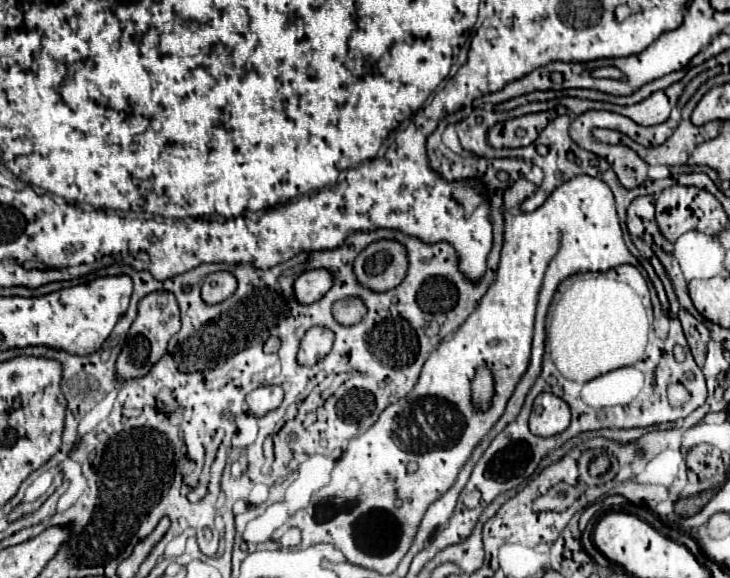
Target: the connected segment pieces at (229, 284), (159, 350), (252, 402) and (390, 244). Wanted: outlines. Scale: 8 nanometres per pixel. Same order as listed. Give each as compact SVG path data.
M218 271L212 275L206 275L202 285L202 301L208 305L222 303L236 291L236 279L228 271Z
M156 291L146 295L138 303L138 317L134 319L122 345L122 351L116 359L116 379L138 379L146 375L150 367L166 353L166 345L178 329L180 329L180 311L176 297L168 291Z
M278 385L272 387L258 387L254 391L250 391L246 395L246 403L248 403L248 413L254 417L262 417L268 411L276 409L282 403L284 391Z
M376 241L354 261L354 275L358 283L376 293L400 285L406 277L406 269L406 249L398 241Z

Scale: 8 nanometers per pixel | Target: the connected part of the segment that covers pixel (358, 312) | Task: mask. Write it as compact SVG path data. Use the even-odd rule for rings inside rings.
M348 297L332 305L332 315L340 325L356 325L366 315L366 305L358 297Z

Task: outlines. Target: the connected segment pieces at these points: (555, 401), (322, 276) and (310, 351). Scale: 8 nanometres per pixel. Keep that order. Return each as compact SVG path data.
M540 393L530 413L530 431L540 437L562 433L570 425L570 407L554 393Z
M314 269L314 271L304 271L296 281L294 281L294 297L298 303L314 303L322 299L328 289L332 287L332 275L326 269Z
M310 327L310 331L306 331L300 349L298 349L298 363L310 367L314 363L318 363L320 359L324 359L330 349L332 349L332 341L334 341L334 333L326 327Z

